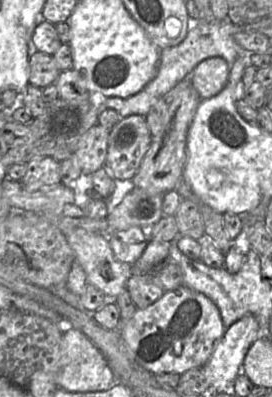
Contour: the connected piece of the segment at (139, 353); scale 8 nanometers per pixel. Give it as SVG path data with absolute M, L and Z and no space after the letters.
M182 286L165 292L148 307L137 308L133 316L122 322L117 330L143 368L154 375L181 375L206 364L226 329L220 311L211 299Z

